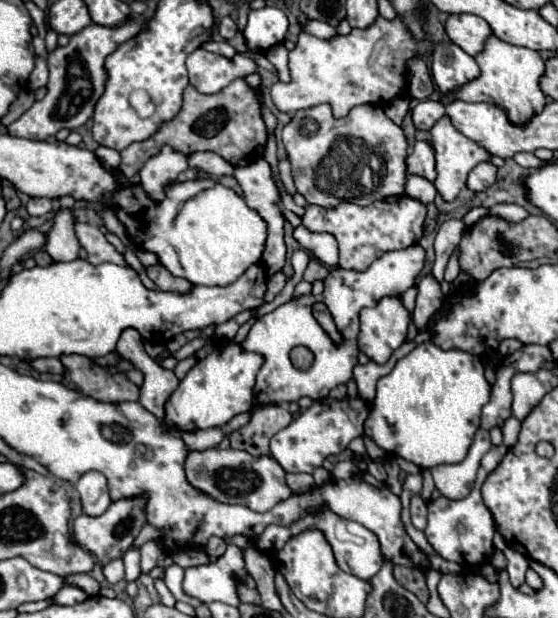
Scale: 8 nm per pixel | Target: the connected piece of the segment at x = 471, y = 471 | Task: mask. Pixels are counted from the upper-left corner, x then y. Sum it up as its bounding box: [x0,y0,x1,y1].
[432,429,492,499]

